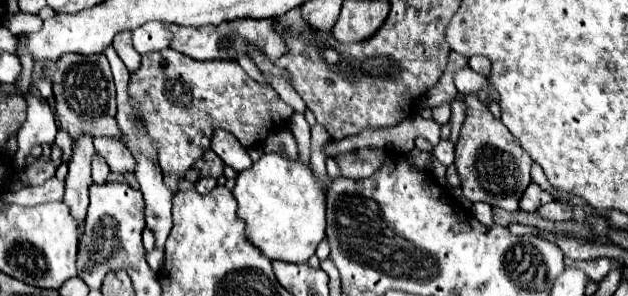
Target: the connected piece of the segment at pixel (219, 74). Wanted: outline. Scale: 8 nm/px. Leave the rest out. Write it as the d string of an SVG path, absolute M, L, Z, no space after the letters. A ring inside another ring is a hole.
M171 47L143 55L141 69L131 75L129 93L133 93L133 99L139 103L149 135L159 141L159 165L163 169L163 181L173 195L179 191L179 179L191 169L193 161L201 157L205 149L209 149L215 129L225 129L233 133L243 147L253 147L263 143L273 127L287 123L295 113L295 109L289 107L269 85L261 85L251 79L237 61L197 61Z

